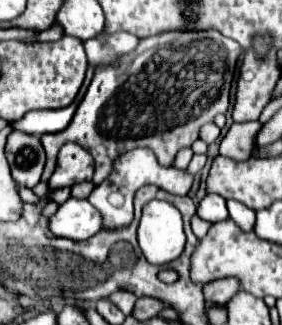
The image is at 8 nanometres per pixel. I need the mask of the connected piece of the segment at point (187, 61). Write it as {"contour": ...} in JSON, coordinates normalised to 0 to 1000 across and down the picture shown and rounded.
{"contour":[[[762,92],[578,98],[507,117],[415,203],[351,209],[337,222],[238,400],[145,418],[167,474],[145,554],[167,560],[181,548],[202,468],[230,437],[266,437],[330,480],[337,572],[387,542],[401,486],[493,449],[535,455],[557,474],[564,505],[613,511],[628,468],[706,425],[713,388],[755,375],[770,351],[805,345],[812,277],[848,172],[848,135],[819,117],[791,117]]]}

